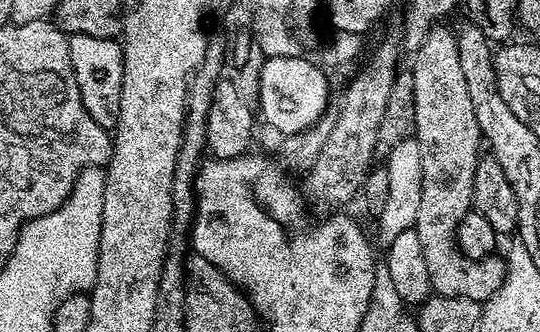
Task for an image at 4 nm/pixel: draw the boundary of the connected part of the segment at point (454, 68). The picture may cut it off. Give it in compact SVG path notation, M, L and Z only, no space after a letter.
M432 28L417 47L419 55L415 63L409 66L413 76L413 104L415 105L415 128L413 137L421 144L421 208L417 211L415 231L421 236L421 249L425 256L425 265L429 268L431 289L441 296L465 296L465 300L488 302L499 291L507 275L507 264L502 257L492 256L473 260L465 256L455 240L455 226L443 218L435 218L435 194L447 194L451 190L450 174L469 176L476 168L481 157L481 135L477 116L473 116L473 100L469 100L469 92L465 84L465 72L461 72L457 40L450 29Z

